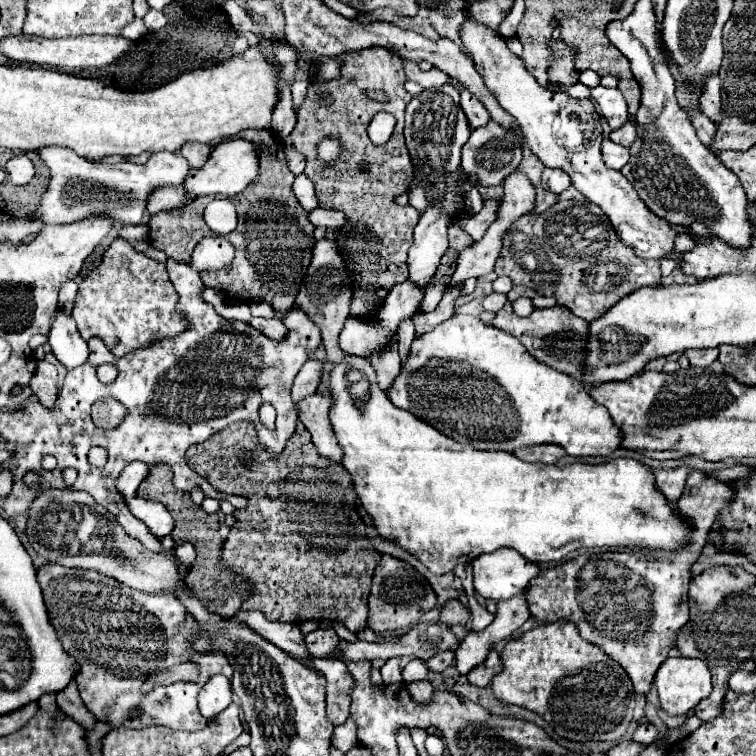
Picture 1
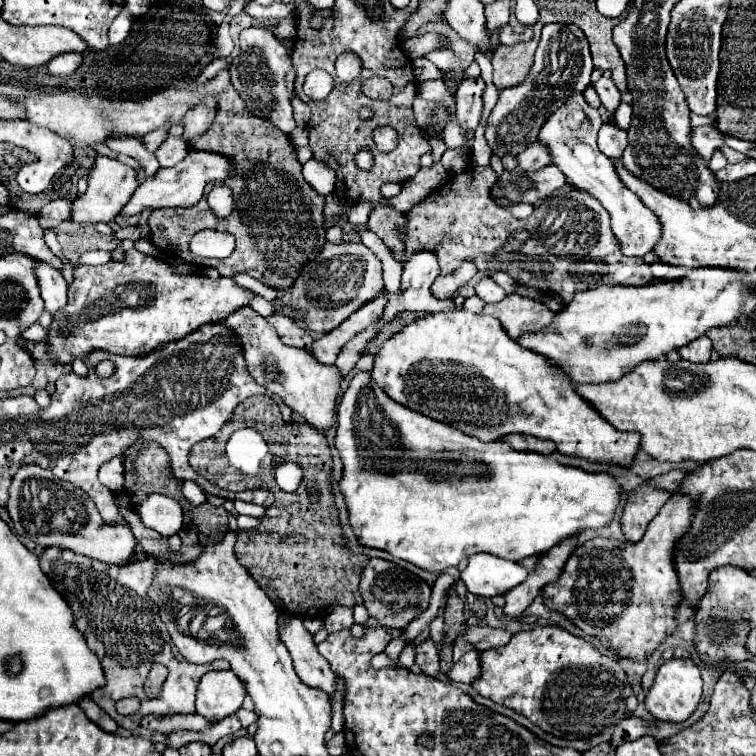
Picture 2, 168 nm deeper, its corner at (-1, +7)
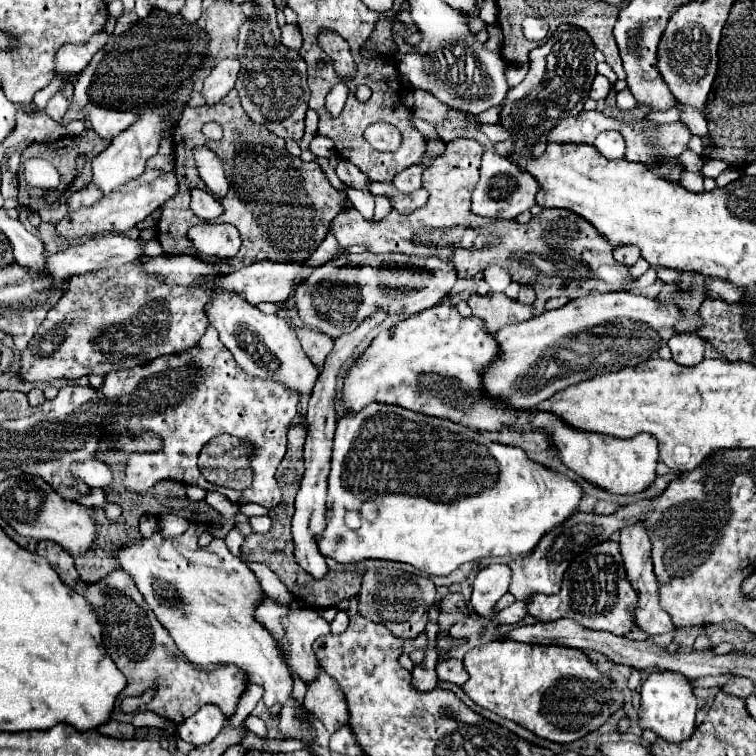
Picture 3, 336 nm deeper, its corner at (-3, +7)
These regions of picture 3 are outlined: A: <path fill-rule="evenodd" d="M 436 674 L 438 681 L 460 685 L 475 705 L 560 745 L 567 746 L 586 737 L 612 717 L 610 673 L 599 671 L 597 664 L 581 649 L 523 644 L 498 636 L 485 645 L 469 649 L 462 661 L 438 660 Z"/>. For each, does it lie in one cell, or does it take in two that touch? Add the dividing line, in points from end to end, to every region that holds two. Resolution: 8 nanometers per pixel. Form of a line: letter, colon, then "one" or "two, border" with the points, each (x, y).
A: two, border (462, 661), (462, 667), (467, 674), (467, 678), (460, 685)

